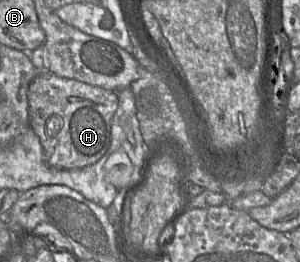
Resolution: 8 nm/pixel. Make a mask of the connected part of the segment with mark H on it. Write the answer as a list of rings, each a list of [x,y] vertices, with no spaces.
[[[38,71],[28,87],[29,125],[38,136],[46,163],[55,169],[77,169],[96,163],[110,147],[117,92]]]

